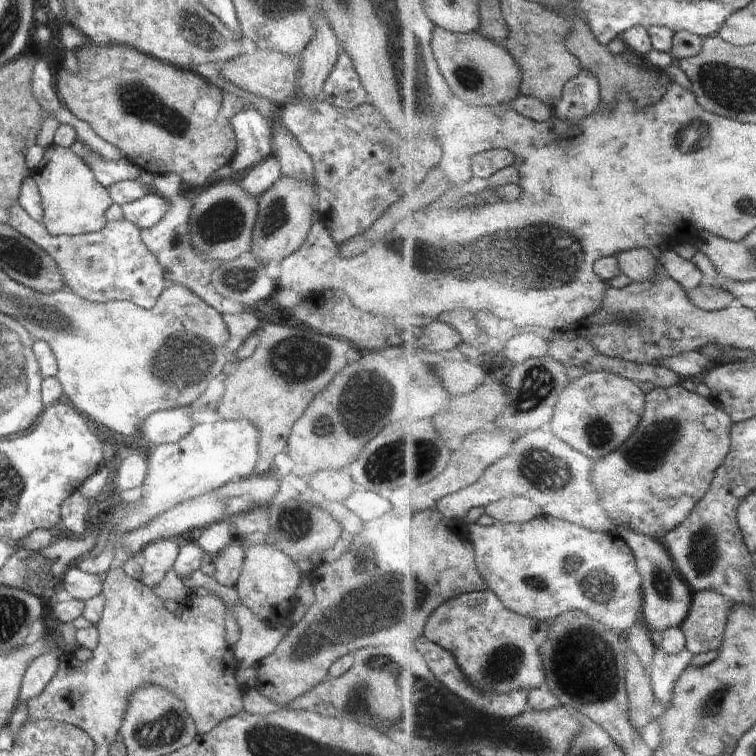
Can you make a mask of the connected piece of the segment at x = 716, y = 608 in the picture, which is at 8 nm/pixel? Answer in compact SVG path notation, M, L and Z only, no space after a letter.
M701 590L694 593L694 610L683 622L688 648L696 656L716 650L724 644L726 628L733 616L736 604L717 590Z

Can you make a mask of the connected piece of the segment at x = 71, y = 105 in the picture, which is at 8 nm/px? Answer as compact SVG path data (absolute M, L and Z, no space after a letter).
M90 43L85 47L76 50L75 56L80 65L80 73L74 75L69 71L62 69L55 77L59 99L76 118L87 122L100 138L103 138L107 143L110 143L113 147L121 150L130 162L141 168L142 172L146 171L153 173L154 175L164 175L172 172L172 174L178 174L178 176L180 176L183 186L200 188L200 186L214 182L214 172L220 170L222 166L230 164L238 144L231 120L233 116L236 116L236 114L247 106L248 101L246 99L237 97L226 89L221 89L217 85L214 85L214 83L211 83L207 78L200 76L191 70L176 68L175 66L159 61L157 58L148 56L147 54L136 50L134 47L128 47L127 45L96 45Z

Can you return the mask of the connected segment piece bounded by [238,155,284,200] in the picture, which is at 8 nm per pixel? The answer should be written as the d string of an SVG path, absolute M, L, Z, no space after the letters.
M272 155L255 167L252 167L246 177L238 184L256 200L262 196L274 183L284 176L281 164L276 156Z

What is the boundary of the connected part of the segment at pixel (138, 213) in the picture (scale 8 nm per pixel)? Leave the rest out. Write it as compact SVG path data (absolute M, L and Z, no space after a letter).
M148 193L137 201L121 206L124 219L140 230L152 228L170 210L170 202L156 193Z

